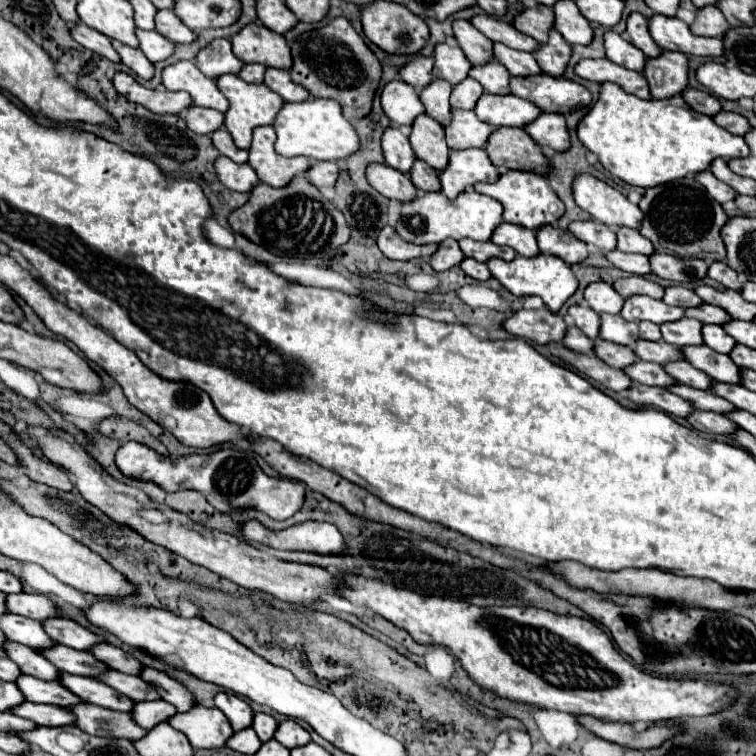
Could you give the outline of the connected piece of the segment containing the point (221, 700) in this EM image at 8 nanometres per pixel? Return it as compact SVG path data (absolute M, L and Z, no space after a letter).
M220 692L216 696L216 708L226 714L226 718L230 720L230 724L232 724L232 728L236 732L242 730L242 728L250 728L252 726L254 710L240 696L236 696L232 692Z

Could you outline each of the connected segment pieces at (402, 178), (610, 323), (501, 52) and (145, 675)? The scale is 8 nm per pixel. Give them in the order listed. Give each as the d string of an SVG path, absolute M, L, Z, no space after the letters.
M370 164L366 170L366 178L374 190L378 190L382 196L398 202L414 200L418 194L416 186L410 182L410 178L386 164Z
M602 314L600 316L602 324L600 324L600 338L614 342L614 344L622 344L622 346L634 346L638 342L638 324L636 322L628 322L622 316L614 316L614 314Z
M494 44L494 56L498 62L502 62L508 72L512 76L534 76L534 74L542 74L534 54L528 52L520 52L514 48L508 48L504 44Z
M144 668L140 674L142 680L146 680L148 684L154 684L158 688L158 694L162 696L162 700L174 704L178 708L178 712L188 712L192 708L192 704L196 702L194 694L178 680L170 678L166 672L156 670L156 668Z

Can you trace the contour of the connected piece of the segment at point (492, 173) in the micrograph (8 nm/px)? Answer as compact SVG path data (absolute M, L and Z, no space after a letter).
M468 148L468 150L452 150L450 164L446 170L440 172L442 192L454 200L458 194L474 188L478 182L494 182L502 174L496 168L488 154L482 148Z

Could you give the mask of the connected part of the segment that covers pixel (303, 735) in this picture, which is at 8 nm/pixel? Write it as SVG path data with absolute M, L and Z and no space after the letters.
M290 718L284 720L284 722L280 722L274 738L280 744L284 744L286 748L296 748L296 746L304 746L304 744L312 742L310 734L296 720L290 720Z

